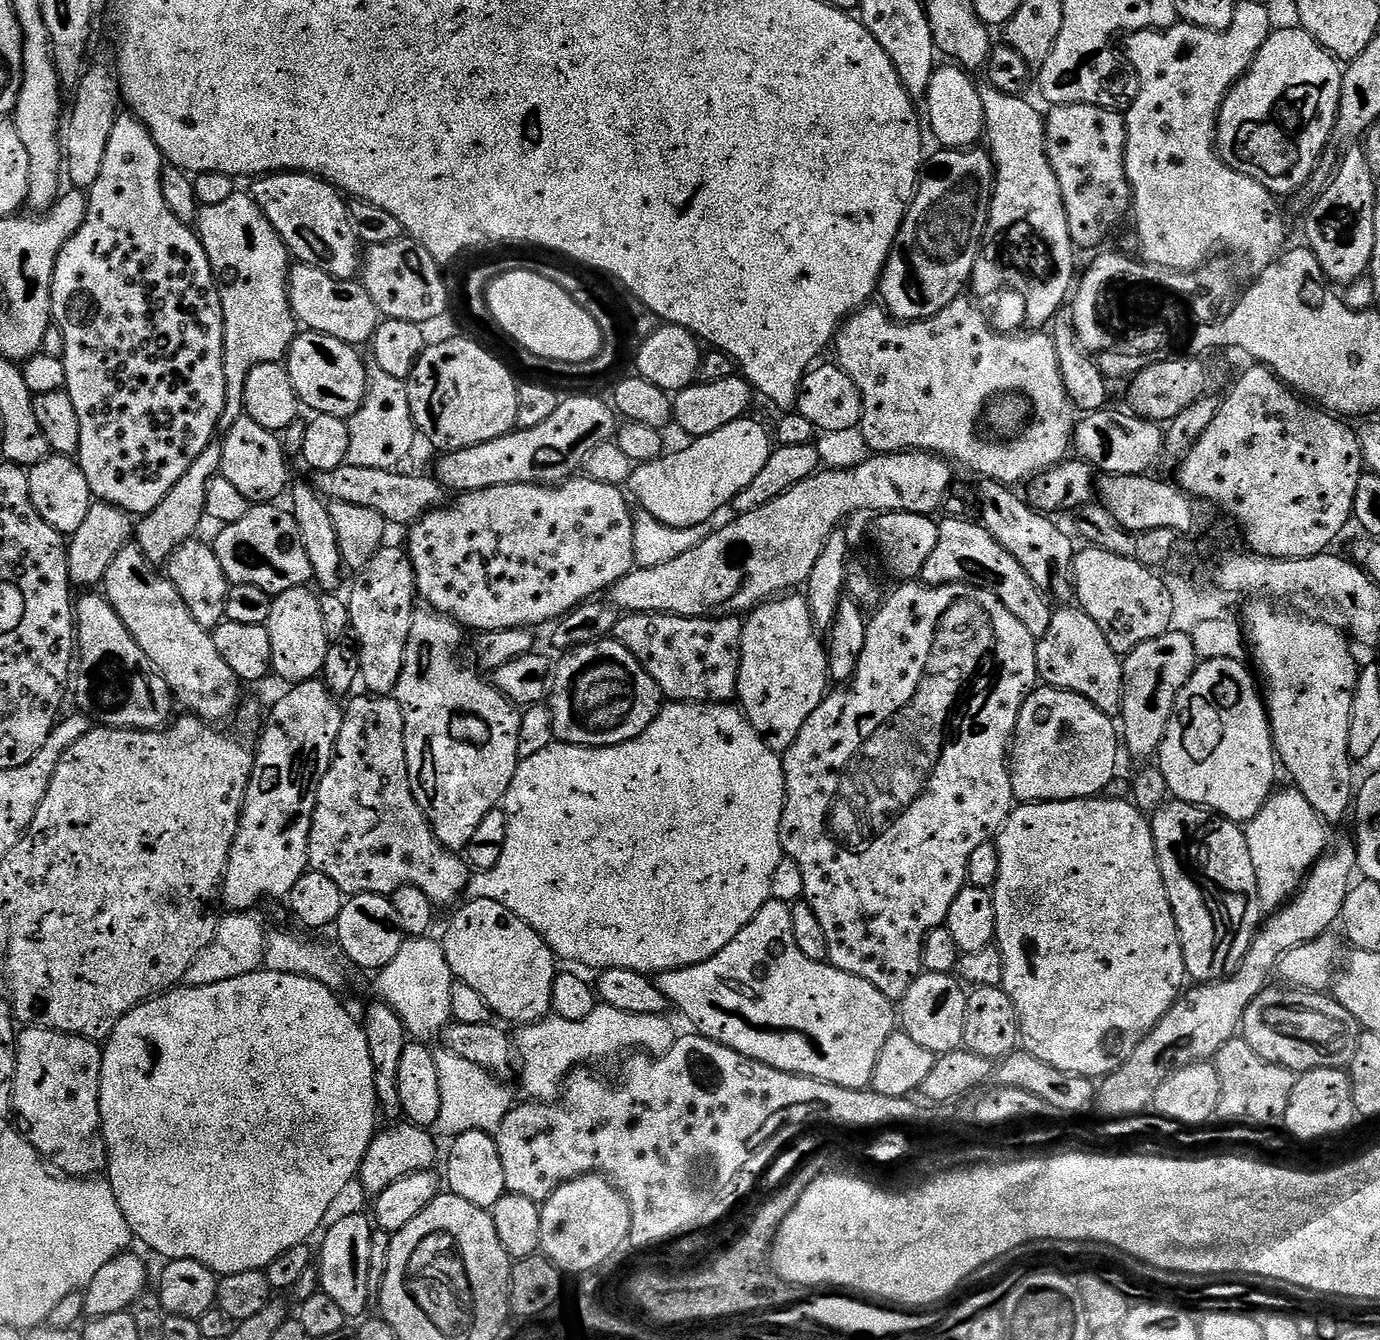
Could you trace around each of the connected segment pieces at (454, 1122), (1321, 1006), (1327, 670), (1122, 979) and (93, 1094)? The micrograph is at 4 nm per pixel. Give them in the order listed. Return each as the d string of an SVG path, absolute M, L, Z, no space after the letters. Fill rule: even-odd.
M452 1051L436 1052L436 1065L440 1075L442 1090L442 1110L436 1123L439 1131L444 1131L451 1138L459 1138L469 1134L492 1134L499 1128L502 1118L514 1106L512 1092L504 1084L499 1084L497 1078L487 1068L464 1061Z
M1265 987L1258 998L1250 1002L1244 1015L1242 1038L1252 1047L1254 1054L1266 1058L1266 1062L1286 1066L1297 1074L1323 1068L1347 1069L1362 1031L1354 1014L1323 992L1272 987Z
M1259 598L1245 604L1248 605L1245 606L1244 618L1242 617L1243 635L1250 649L1250 658L1252 654L1252 660L1256 663L1255 671L1258 676L1260 671L1259 679L1266 693L1268 724L1272 727L1272 744L1276 748L1279 763L1283 771L1285 768L1292 775L1291 783L1306 798L1306 802L1314 806L1320 819L1329 825L1336 824L1347 812L1349 815L1354 804L1354 761L1348 753L1350 706L1358 675L1358 663L1352 657L1353 645L1349 637L1331 623L1303 624L1296 616L1283 616L1282 613L1275 612L1272 609L1275 607L1269 601Z
M1046 800L1039 804L1021 803L1013 807L999 836L994 840L1000 855L1000 869L994 889L996 902L995 947L1000 949L1004 963L1004 993L1014 1002L1020 1019L1020 1038L1023 1051L1034 1054L1046 1066L1075 1076L1103 1078L1116 1072L1128 1061L1130 1054L1148 1037L1152 1027L1173 1008L1185 987L1186 973L1182 942L1176 919L1166 894L1162 870L1158 866L1156 847L1149 817L1128 800Z
M25 1027L18 1035L18 1078L14 1082L15 1115L24 1119L29 1142L51 1167L68 1178L96 1178L107 1169L108 1148L100 1130L101 1045L87 1036L58 1032L55 1028Z

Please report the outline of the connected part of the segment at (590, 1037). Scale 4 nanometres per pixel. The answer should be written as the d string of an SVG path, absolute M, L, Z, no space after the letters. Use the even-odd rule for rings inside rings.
M601 1003L578 1022L550 1016L521 1027L520 1037L515 1037L514 1044L517 1049L520 1047L520 1056L524 1059L524 1088L532 1095L529 1097L540 1102L552 1102L557 1099L558 1089L563 1087L569 1073L576 1067L591 1063L591 1058L610 1058L624 1050L645 1050L652 1054L668 1051L672 1042L666 1039L670 1034L667 1020L665 1015L631 1014Z

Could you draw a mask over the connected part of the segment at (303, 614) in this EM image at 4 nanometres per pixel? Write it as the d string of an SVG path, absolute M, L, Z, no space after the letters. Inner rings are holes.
M305 586L280 593L272 601L270 618L266 625L270 634L272 672L289 680L287 683L292 686L302 684L305 680L317 679L323 673L330 647L326 622L322 622L320 596L312 593L312 590Z

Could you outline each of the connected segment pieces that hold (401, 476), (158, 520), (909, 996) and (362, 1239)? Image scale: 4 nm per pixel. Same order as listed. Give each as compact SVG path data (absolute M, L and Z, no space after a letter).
M345 462L334 470L315 473L314 487L329 501L350 502L350 506L366 506L370 510L382 513L389 525L411 526L417 524L427 512L433 512L445 503L446 489L431 475L411 476L410 473L402 471L371 469Z
M213 442L194 458L194 466L174 482L170 494L158 502L158 506L148 515L139 517L134 528L134 540L146 554L146 558L153 562L167 561L168 557L185 544L187 540L193 539L200 528L200 523L206 520L207 510L207 486L212 479L220 476L222 466L222 443Z
M921 971L902 1001L902 1030L926 1050L937 1054L955 1052L964 1042L967 1001L965 985L955 975Z
M344 1216L326 1232L320 1252L318 1248L320 1291L330 1294L342 1306L345 1317L360 1316L368 1308L368 1299L374 1296L374 1284L368 1281L372 1276L373 1221L364 1216Z

